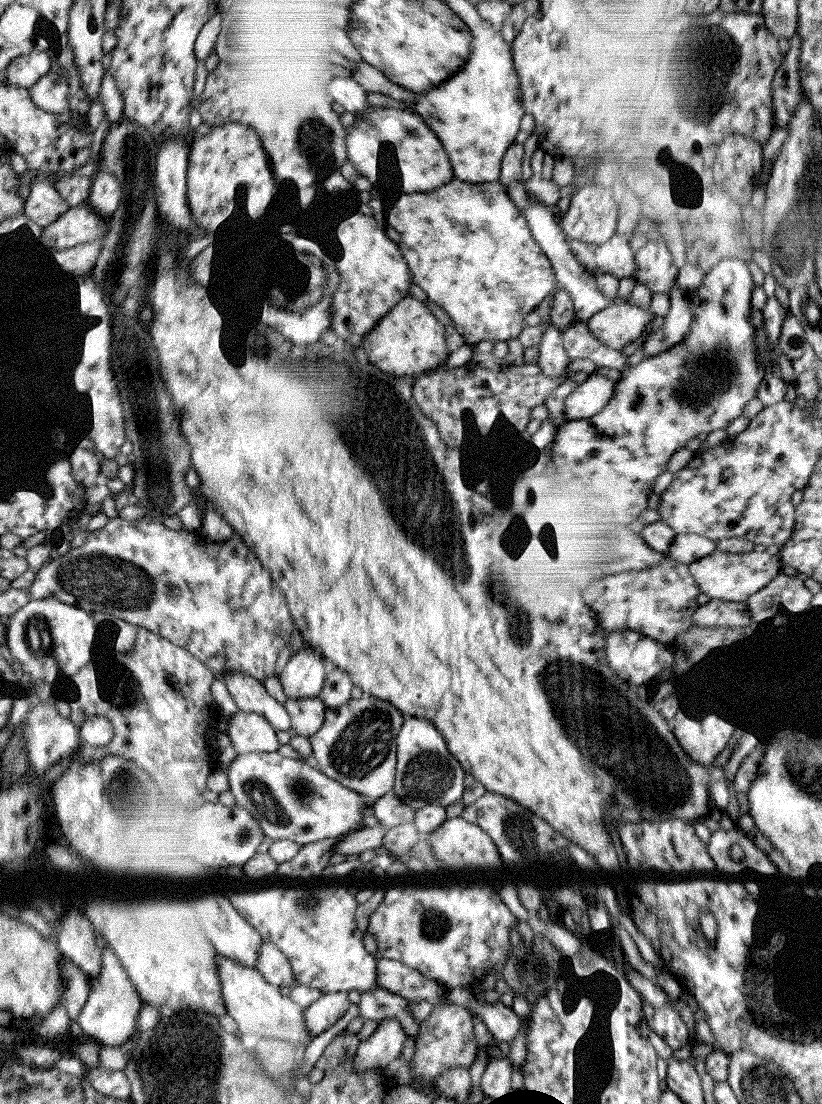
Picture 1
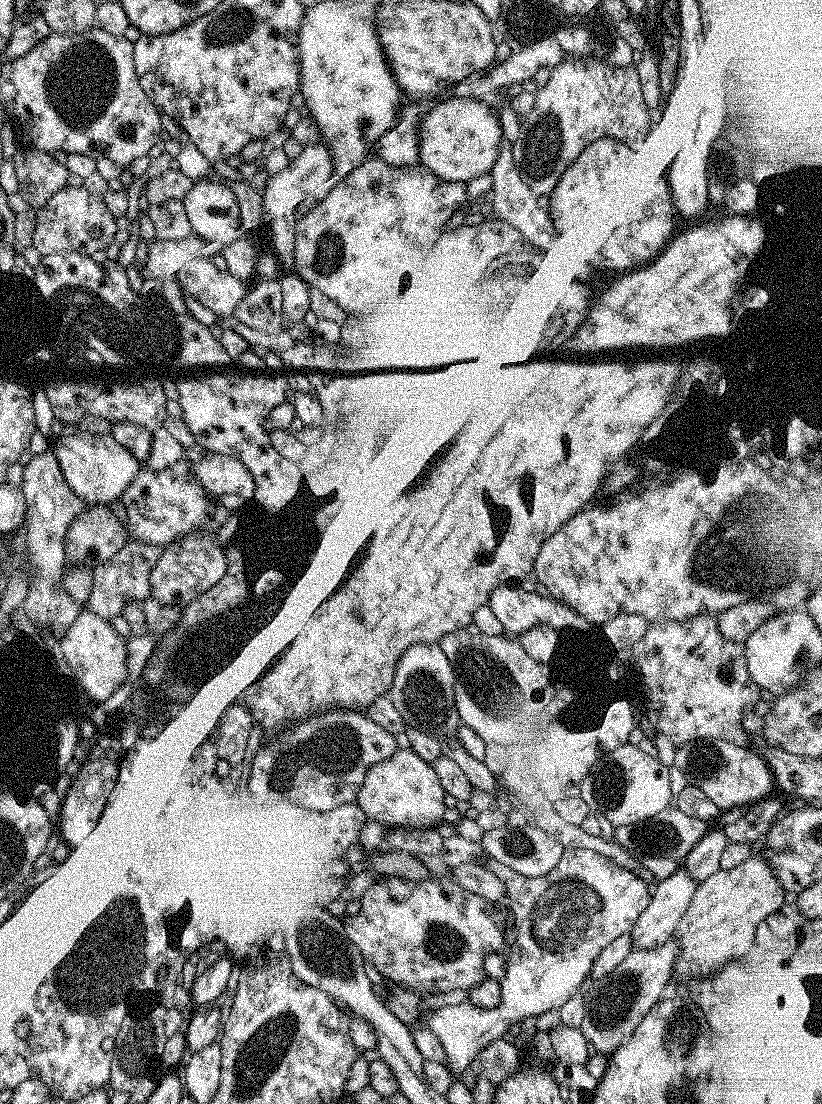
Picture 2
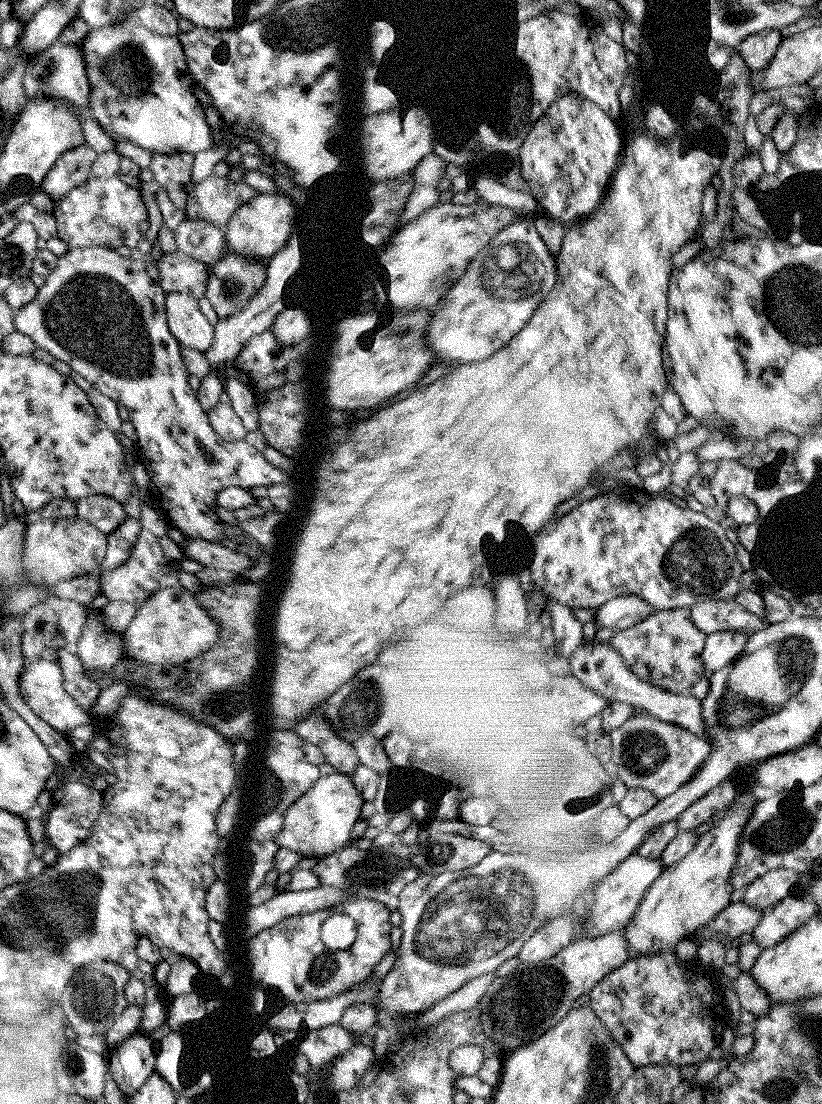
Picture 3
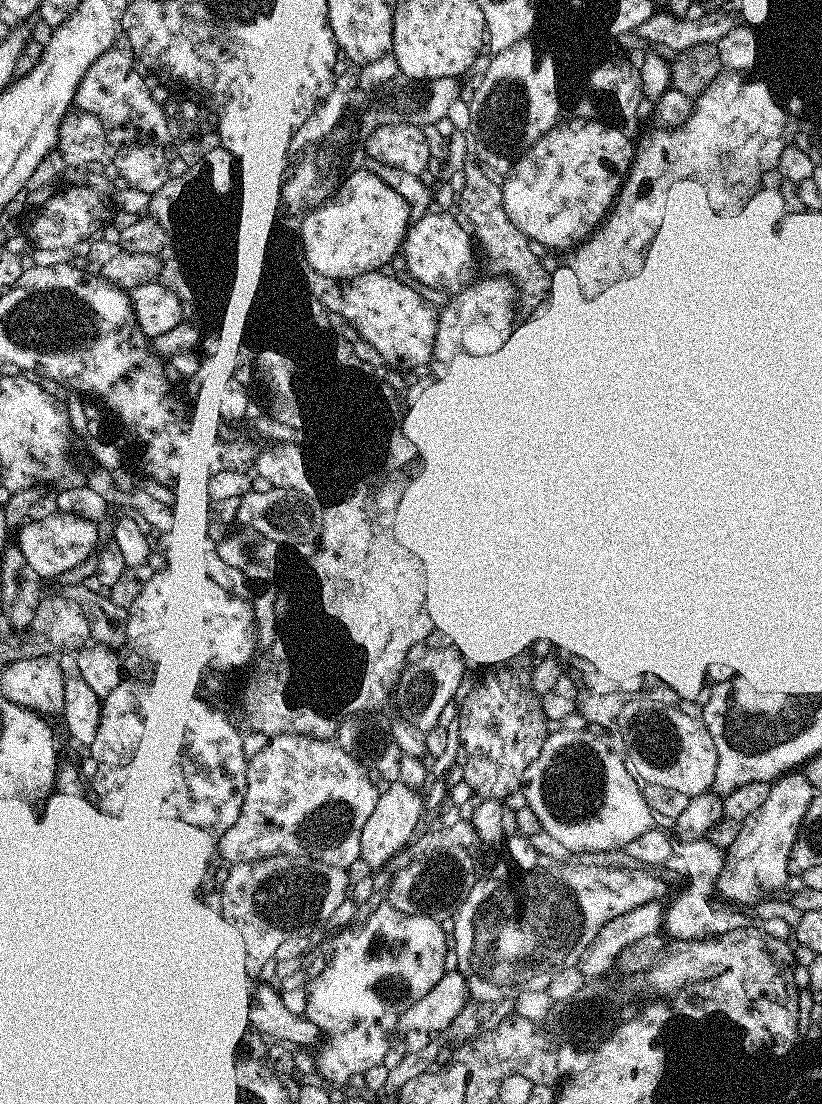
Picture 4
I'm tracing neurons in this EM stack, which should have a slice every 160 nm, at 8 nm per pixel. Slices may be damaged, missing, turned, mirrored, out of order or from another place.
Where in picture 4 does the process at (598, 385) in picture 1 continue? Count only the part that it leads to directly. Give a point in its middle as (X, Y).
(231, 401)

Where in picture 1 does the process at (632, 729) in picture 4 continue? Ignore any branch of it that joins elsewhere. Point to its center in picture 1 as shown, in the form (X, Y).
(110, 811)

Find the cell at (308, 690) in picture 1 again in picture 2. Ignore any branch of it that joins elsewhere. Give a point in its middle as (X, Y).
(513, 609)

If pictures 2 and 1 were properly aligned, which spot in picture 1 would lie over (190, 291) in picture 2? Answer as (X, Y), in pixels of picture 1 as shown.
(656, 334)

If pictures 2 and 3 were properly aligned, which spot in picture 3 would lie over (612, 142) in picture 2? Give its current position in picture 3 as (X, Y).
(577, 99)

